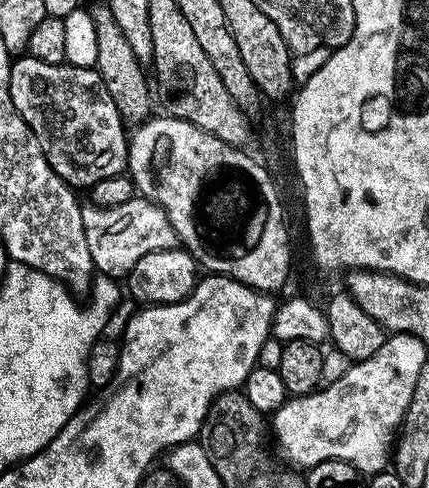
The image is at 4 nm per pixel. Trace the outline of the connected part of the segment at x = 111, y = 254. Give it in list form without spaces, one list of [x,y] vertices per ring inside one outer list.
[[[136,196],[113,208],[99,208],[87,202],[81,206],[85,242],[96,271],[111,278],[124,279],[147,253],[171,249],[178,245],[178,236],[168,220],[167,211],[146,197]]]

